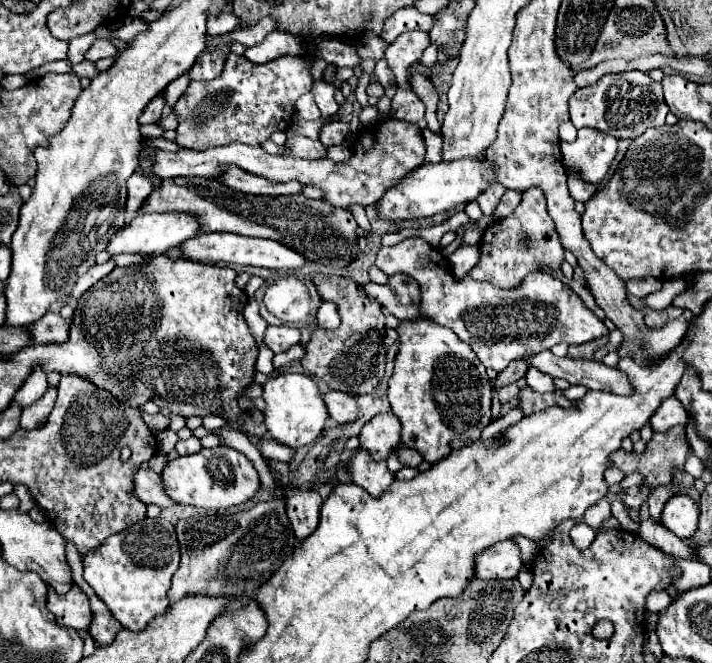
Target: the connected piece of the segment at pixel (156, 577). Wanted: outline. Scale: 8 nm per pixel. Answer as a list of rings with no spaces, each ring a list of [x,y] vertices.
[[[157,517],[129,525],[111,535],[97,549],[83,555],[83,577],[113,617],[129,631],[143,631],[147,623],[169,609],[169,585],[179,567],[179,543],[169,521]]]

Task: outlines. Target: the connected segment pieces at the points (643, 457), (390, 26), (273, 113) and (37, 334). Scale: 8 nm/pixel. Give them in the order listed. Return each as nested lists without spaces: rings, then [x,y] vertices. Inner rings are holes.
[[[675,425],[673,429],[665,431],[665,433],[653,433],[651,441],[647,443],[645,451],[643,453],[635,453],[635,451],[625,451],[625,449],[619,449],[615,451],[611,457],[609,457],[609,465],[611,467],[617,467],[623,475],[631,475],[635,471],[639,471],[643,475],[643,483],[641,487],[649,487],[651,491],[661,487],[661,485],[673,485],[675,481],[675,475],[673,471],[679,469],[679,471],[685,471],[685,461],[687,461],[687,455],[689,455],[691,447],[685,439],[685,427],[681,425]]]
[[[403,7],[399,11],[395,11],[383,25],[381,31],[381,39],[387,43],[393,43],[401,33],[405,31],[413,31],[413,29],[421,29],[421,31],[429,31],[433,27],[433,15],[425,15],[419,13],[413,7]]]
[[[229,55],[221,77],[189,83],[187,91],[177,101],[177,143],[193,151],[205,151],[233,141],[261,145],[271,137],[271,133],[287,131],[291,127],[293,103],[305,91],[311,91],[311,67],[313,59],[301,55],[285,55],[265,65],[255,65],[245,57]]]
[[[45,313],[37,323],[33,323],[33,329],[29,329],[33,343],[61,343],[67,339],[69,325],[61,319],[59,313]]]

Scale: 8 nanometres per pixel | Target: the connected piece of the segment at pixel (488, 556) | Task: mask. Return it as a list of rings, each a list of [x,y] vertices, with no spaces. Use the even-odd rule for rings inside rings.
[[[501,541],[475,555],[475,579],[515,579],[521,565],[519,547],[513,541]]]

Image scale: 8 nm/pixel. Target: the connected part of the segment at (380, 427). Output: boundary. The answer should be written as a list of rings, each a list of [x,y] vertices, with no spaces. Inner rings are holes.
[[[393,413],[375,415],[359,433],[361,447],[369,451],[375,461],[383,461],[391,455],[391,451],[401,443],[401,425]]]

